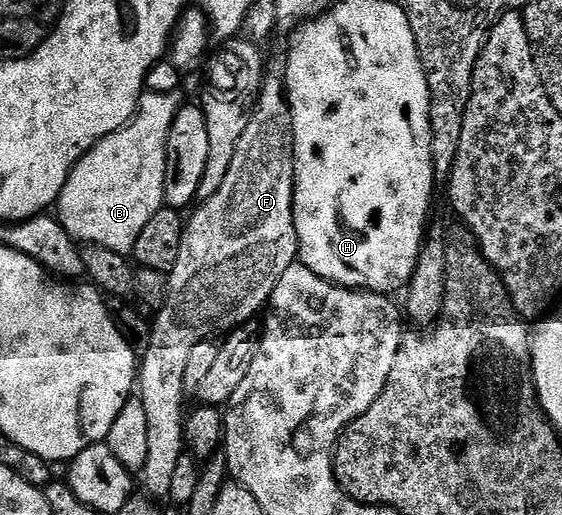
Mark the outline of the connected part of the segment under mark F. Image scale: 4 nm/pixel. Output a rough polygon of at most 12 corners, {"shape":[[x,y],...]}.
{"shape":[[267,72],[182,231],[136,385],[140,485],[169,498],[196,343],[299,260],[286,83]]}

